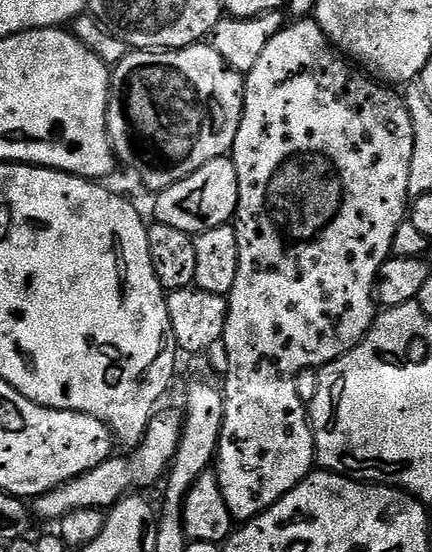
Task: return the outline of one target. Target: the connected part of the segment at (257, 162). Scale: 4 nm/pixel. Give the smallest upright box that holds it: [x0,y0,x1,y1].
[216,17,414,521]

